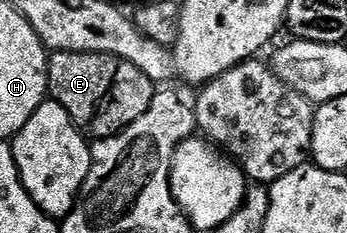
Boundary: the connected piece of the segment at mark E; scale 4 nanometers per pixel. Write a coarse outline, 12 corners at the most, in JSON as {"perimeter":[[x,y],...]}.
{"perimeter":[[54,51],[48,95],[93,140],[118,134],[157,90],[117,55]]}

